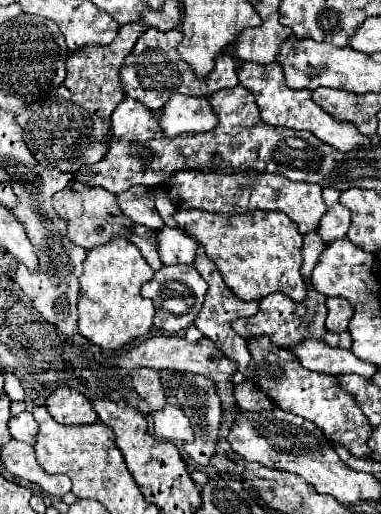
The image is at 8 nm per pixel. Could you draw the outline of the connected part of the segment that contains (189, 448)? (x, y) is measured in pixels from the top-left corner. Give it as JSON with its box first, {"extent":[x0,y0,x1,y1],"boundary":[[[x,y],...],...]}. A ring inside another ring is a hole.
{"extent":[161,370,223,466],"boundary":[[[161,370],[161,380],[163,380],[167,402],[185,410],[187,418],[193,418],[193,442],[185,442],[185,452],[199,466],[207,466],[211,456],[215,454],[215,444],[221,426],[221,412],[223,412],[221,400],[217,396],[217,386],[209,378],[201,378],[197,374],[183,374],[175,370]]]}

